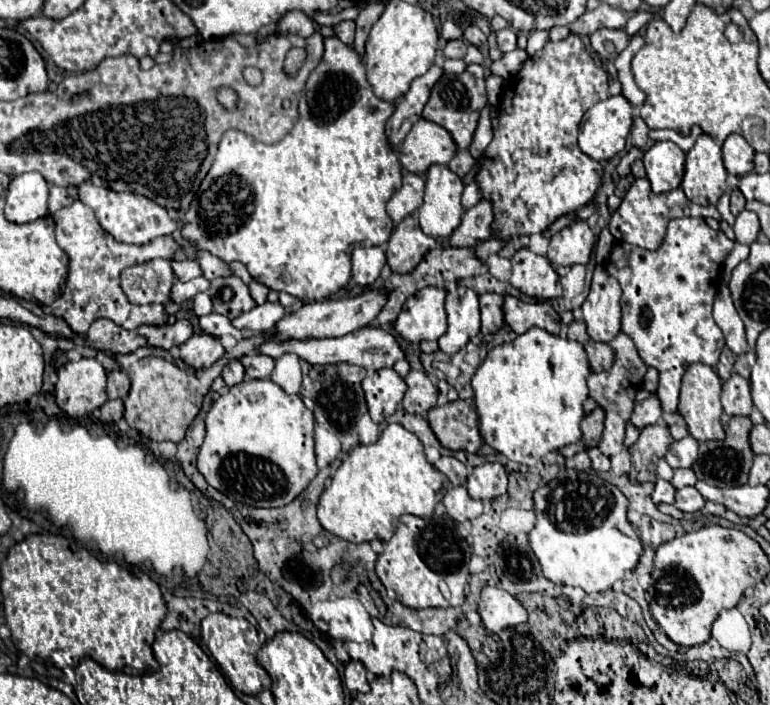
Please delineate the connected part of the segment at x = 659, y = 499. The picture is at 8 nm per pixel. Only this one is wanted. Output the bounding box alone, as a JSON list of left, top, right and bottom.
[653,479,675,503]

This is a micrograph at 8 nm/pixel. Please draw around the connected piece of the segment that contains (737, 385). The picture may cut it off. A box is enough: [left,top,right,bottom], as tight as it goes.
[721,373,753,415]

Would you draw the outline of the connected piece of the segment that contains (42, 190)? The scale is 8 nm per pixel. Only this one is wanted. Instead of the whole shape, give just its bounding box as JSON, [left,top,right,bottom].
[5,173,47,223]

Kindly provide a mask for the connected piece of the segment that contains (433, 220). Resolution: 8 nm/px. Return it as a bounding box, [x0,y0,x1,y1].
[419,165,463,239]

